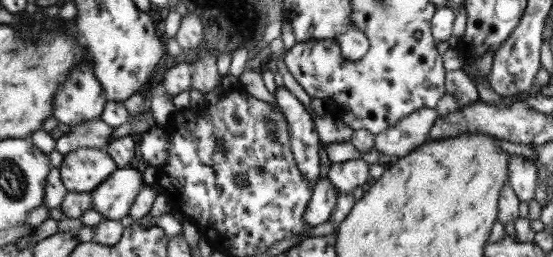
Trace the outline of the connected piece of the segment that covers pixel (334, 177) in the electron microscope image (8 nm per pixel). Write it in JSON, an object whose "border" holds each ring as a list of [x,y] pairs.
{"border":[[[352,159],[346,162],[331,163],[328,178],[339,188],[340,194],[359,191],[370,178],[371,162],[366,159]]]}

